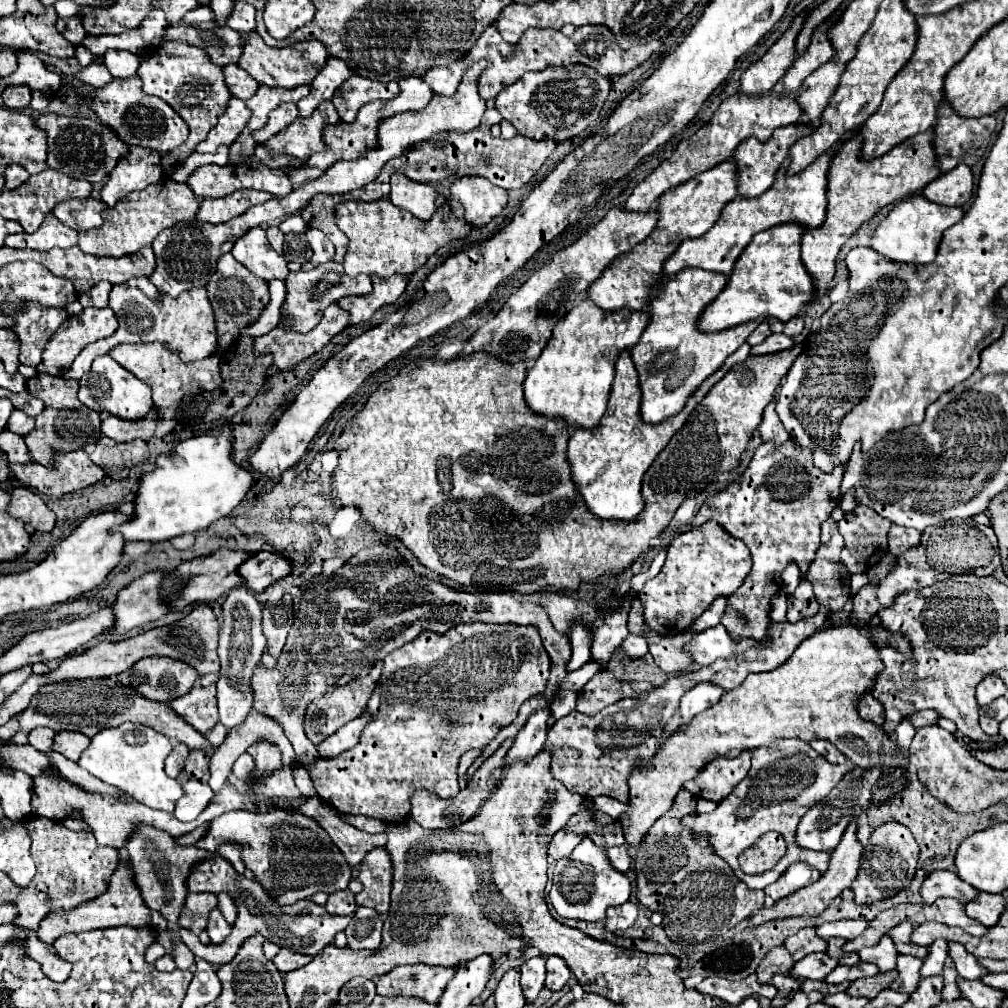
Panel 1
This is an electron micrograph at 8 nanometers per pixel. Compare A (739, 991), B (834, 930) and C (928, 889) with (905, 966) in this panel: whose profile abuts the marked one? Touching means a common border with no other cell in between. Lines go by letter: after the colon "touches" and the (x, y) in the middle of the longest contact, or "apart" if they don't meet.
A: apart
B: apart
C: apart

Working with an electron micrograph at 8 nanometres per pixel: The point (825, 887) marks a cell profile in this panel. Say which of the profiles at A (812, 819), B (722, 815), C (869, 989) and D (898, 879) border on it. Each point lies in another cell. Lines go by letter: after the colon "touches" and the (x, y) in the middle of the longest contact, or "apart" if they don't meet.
A: touches (844, 833)
B: touches (828, 863)
C: apart
D: touches (858, 868)

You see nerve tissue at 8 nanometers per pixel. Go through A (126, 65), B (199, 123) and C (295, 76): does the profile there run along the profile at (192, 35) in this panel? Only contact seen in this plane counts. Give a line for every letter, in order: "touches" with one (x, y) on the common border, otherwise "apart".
A: apart
B: touches (201, 48)
C: touches (242, 49)

